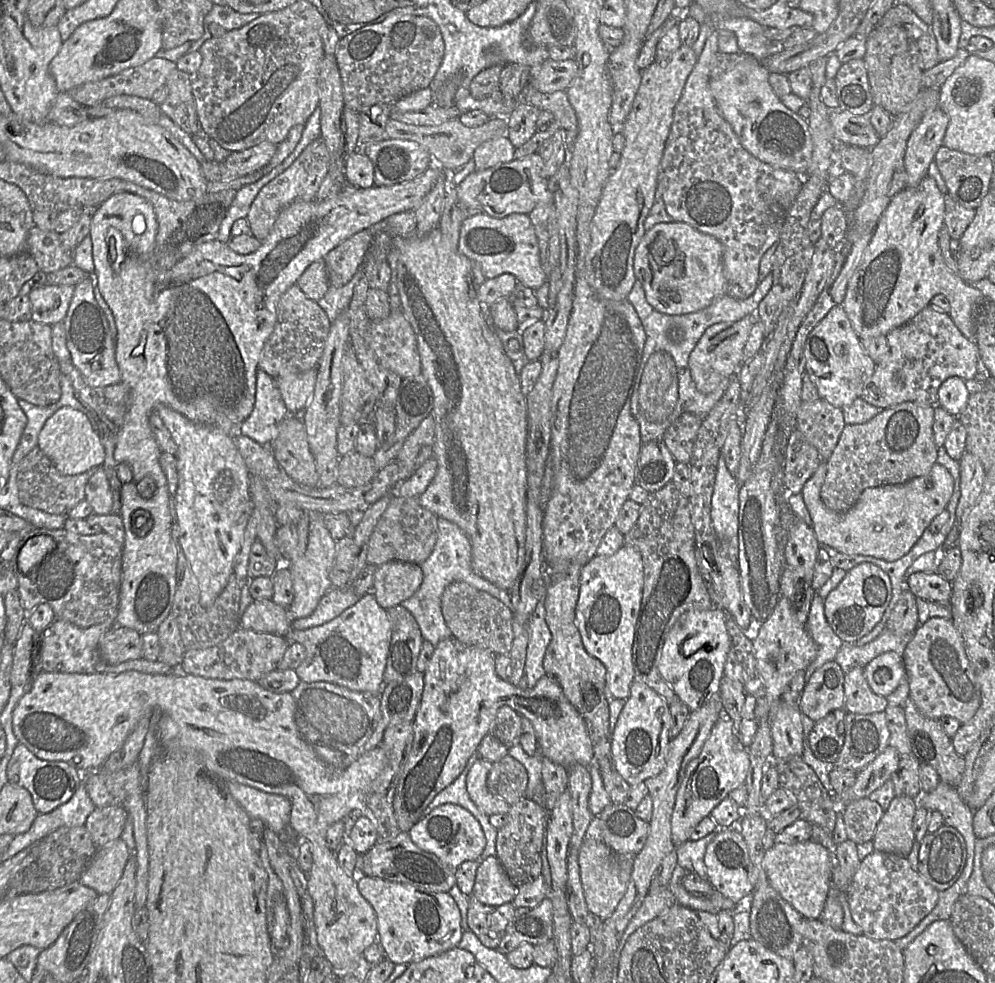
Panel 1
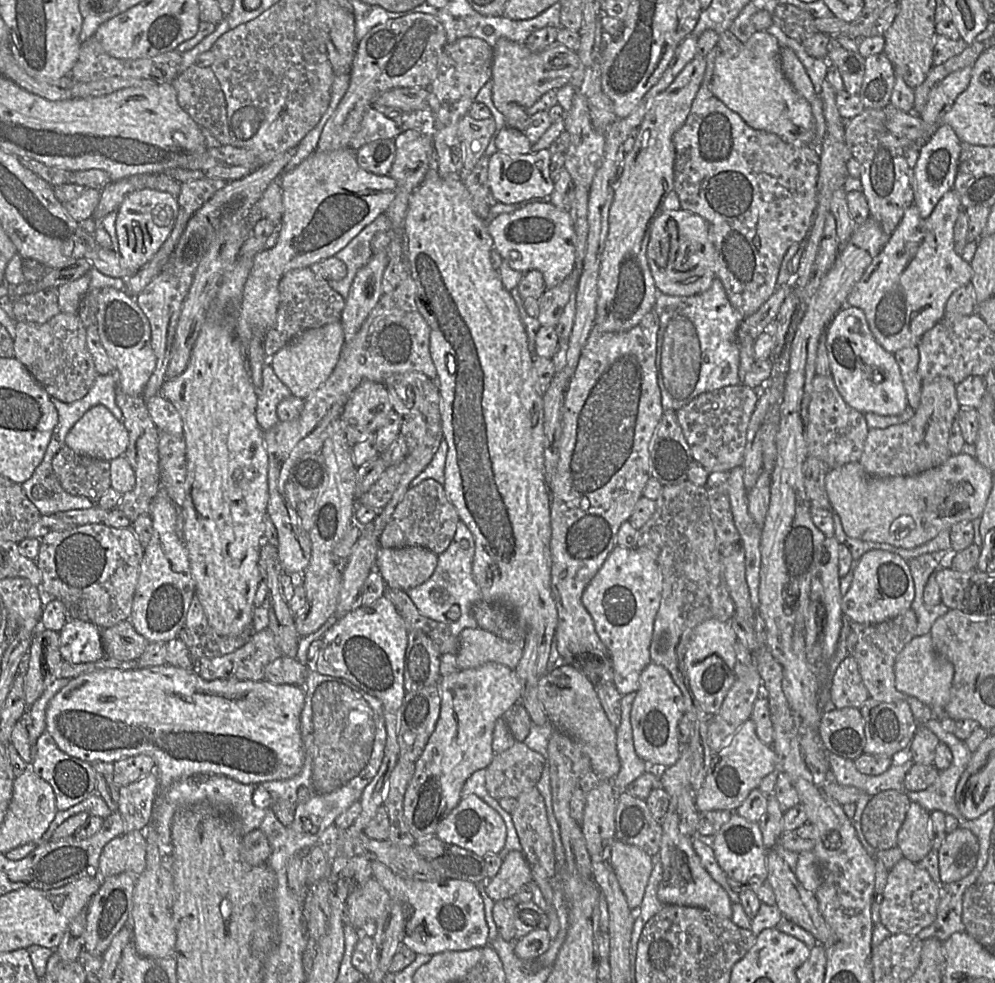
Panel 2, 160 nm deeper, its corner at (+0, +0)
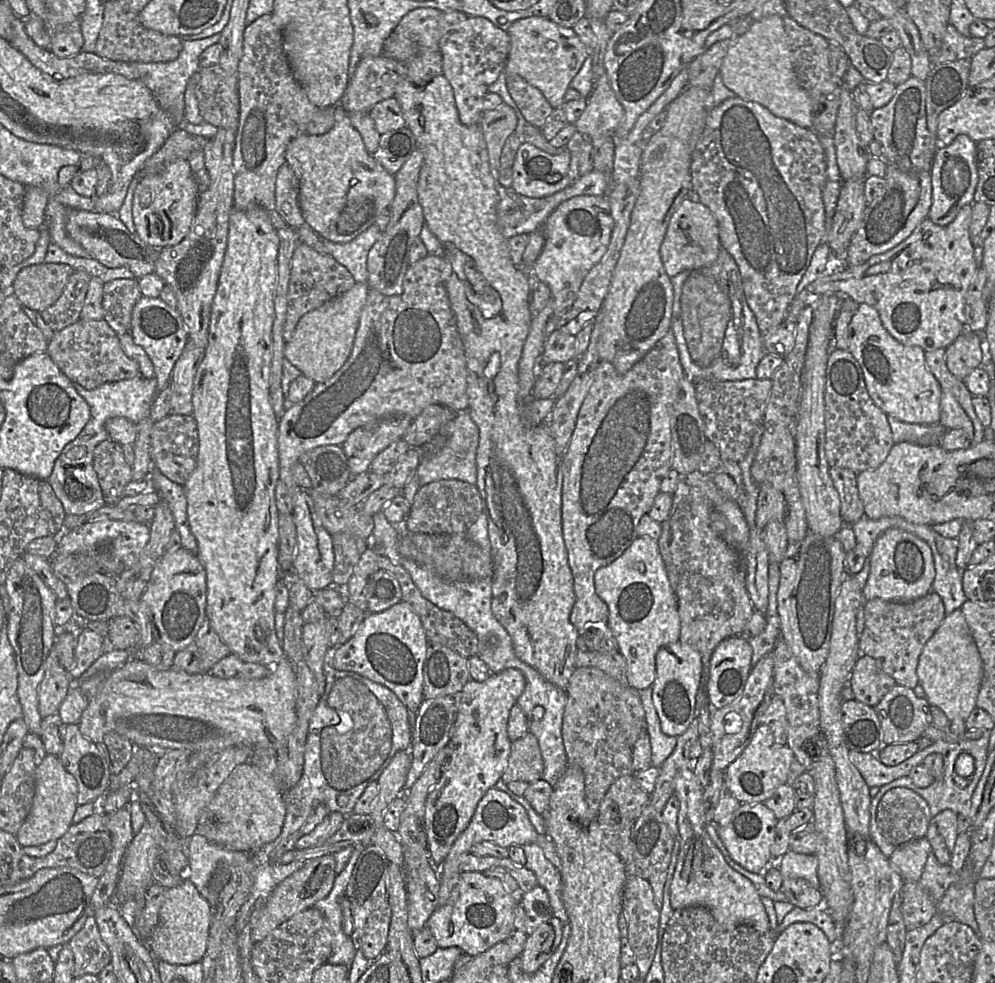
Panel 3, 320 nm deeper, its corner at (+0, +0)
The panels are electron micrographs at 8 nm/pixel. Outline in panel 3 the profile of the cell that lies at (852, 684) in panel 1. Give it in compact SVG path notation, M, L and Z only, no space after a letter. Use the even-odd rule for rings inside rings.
M930 592L911 602L892 602L874 598L865 602L863 606L863 617L864 628L859 635L859 650L861 655L879 660L883 671L895 680L896 685L914 690L919 686L917 666L920 654L926 642L946 617L941 597L936 593Z

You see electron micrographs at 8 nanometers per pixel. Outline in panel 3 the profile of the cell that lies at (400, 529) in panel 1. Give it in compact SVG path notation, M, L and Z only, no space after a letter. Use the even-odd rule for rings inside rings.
M439 478L419 487L404 521L410 533L451 535L465 533L483 510L483 499L475 483Z

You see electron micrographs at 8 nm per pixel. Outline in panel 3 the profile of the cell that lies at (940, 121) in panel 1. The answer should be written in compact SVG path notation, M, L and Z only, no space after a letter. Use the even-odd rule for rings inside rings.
M958 135L947 146L941 146L935 153L930 174L932 183L932 204L928 218L938 226L950 224L960 209L974 203L974 194L978 182L977 142L967 135Z

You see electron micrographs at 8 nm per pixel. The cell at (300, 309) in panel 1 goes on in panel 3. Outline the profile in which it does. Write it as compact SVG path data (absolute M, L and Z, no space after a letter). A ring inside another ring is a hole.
M299 242L292 256L288 285L287 313L284 323L284 337L290 338L303 315L314 310L353 287L355 280L348 269L332 256L316 251Z

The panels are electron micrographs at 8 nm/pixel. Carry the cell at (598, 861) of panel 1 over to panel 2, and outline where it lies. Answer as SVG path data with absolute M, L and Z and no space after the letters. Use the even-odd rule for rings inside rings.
M619 839L609 846L609 864L631 909L638 909L654 867L654 858L643 850L627 845Z

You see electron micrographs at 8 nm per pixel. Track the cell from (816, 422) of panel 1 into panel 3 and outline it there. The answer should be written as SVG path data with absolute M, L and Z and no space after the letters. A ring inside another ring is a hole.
M846 349L830 351L824 393L825 456L830 466L859 473L878 467L894 444L884 413L870 397L859 362Z

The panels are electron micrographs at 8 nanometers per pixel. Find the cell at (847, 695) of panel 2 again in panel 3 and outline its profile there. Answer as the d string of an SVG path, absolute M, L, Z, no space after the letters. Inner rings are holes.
M861 655L849 676L848 685L854 700L875 708L896 682L883 671L879 660Z

